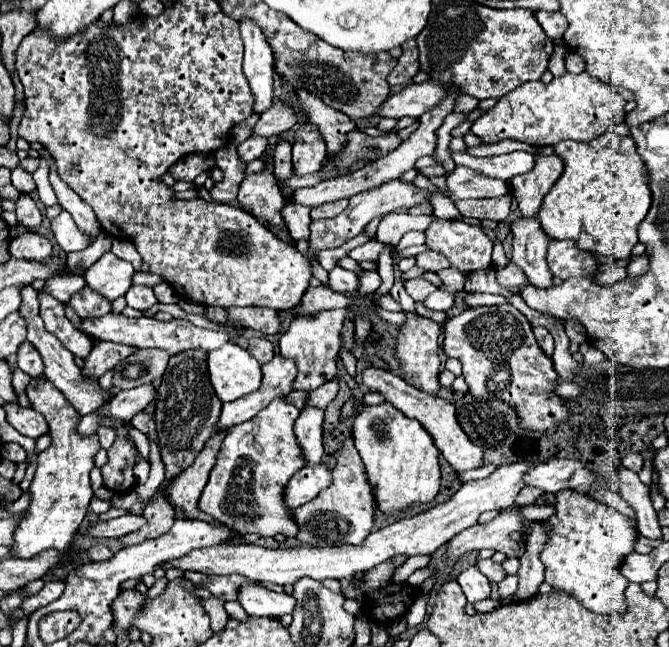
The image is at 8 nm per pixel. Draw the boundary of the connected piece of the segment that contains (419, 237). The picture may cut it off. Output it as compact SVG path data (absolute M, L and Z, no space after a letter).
M410 231L402 237L402 241L396 245L396 251L406 249L410 245L424 245L424 233L420 231Z

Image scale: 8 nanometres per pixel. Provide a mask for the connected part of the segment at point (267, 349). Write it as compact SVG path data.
M250 339L248 351L260 363L268 363L268 361L272 361L272 355L276 355L276 345L268 339Z

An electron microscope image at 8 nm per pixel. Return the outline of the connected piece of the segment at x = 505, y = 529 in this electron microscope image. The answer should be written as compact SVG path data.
M500 513L490 523L476 523L474 527L464 529L456 537L452 537L446 543L446 557L462 557L472 551L480 549L494 549L502 551L508 557L520 557L524 553L524 547L520 543L510 541L512 531L524 531L526 521L516 513Z

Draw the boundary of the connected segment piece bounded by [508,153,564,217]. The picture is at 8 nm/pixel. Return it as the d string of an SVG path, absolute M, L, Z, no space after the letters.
M556 153L536 155L536 163L534 163L532 171L528 171L524 175L516 175L508 181L512 195L520 205L522 215L536 217L544 195L560 179L562 171L564 171L564 161Z

